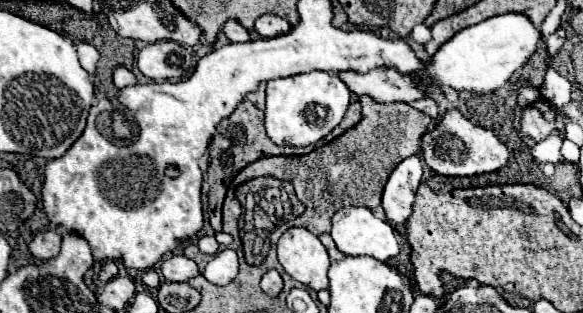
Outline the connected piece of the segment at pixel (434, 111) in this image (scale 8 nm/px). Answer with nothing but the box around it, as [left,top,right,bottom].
[412,98,438,120]

